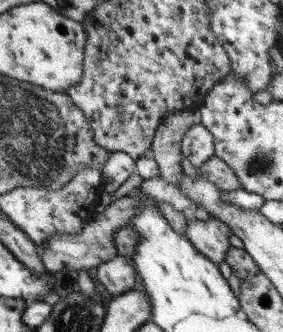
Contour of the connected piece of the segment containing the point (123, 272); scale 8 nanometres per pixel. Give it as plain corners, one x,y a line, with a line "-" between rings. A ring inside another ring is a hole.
116,256
101,263
95,271
95,279
109,294
119,295
133,290
135,283
132,259

